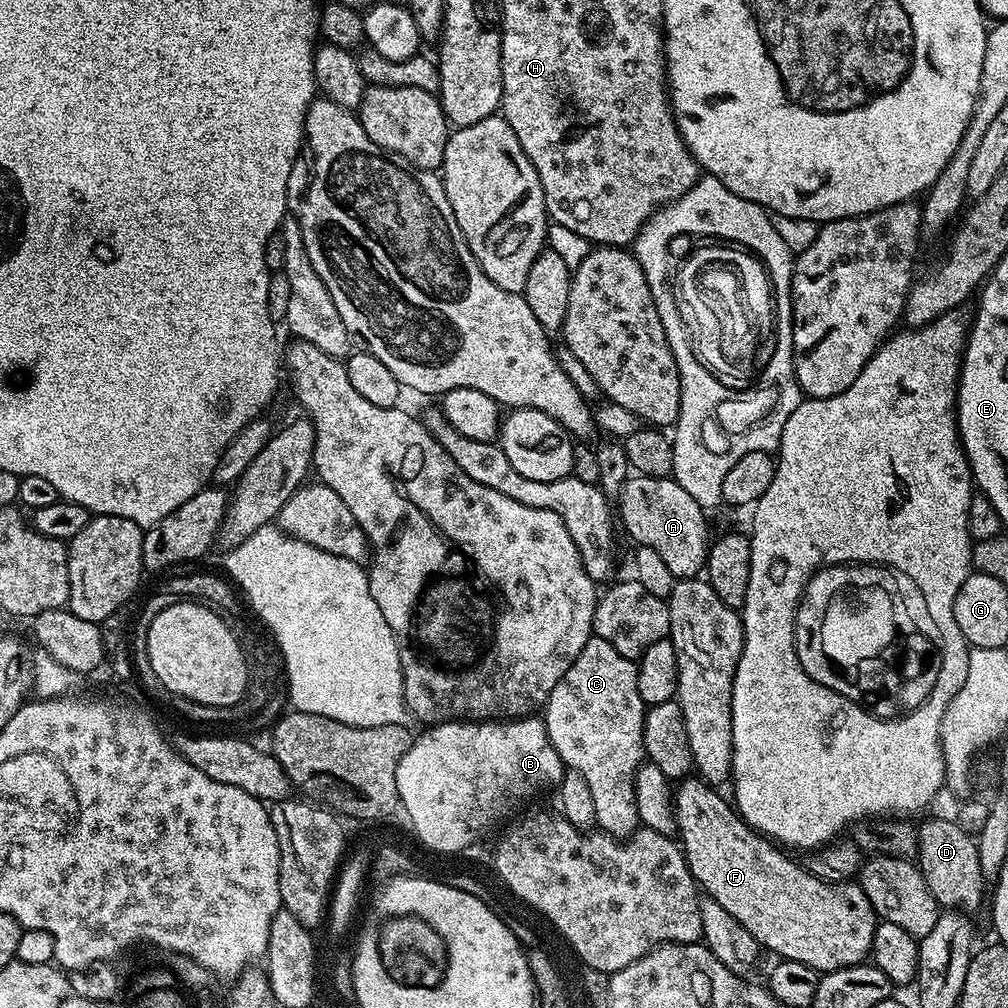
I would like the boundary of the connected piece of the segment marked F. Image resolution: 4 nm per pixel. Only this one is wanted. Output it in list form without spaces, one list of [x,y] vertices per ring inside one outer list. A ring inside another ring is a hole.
[[[685,778],[679,781],[678,787],[674,792],[674,803],[676,806],[676,832],[678,833],[678,843],[684,853],[684,861],[688,864],[688,869],[692,871],[692,877],[695,878],[697,885],[702,889],[703,895],[709,900],[718,902],[718,906],[722,906],[725,910],[730,910],[730,914],[734,914],[734,918],[738,918],[738,922],[742,922],[742,926],[746,926],[746,930],[750,930],[750,934],[754,934],[754,938],[760,943],[761,949],[770,951],[780,960],[789,960],[790,962],[802,962],[802,966],[810,966],[815,972],[825,973],[833,972],[839,968],[846,966],[854,966],[855,964],[865,963],[869,959],[872,943],[874,942],[874,930],[878,923],[878,917],[872,908],[870,898],[866,898],[866,894],[860,889],[859,883],[845,882],[843,884],[831,884],[828,880],[818,878],[812,872],[809,872],[803,863],[795,864],[791,860],[787,851],[781,850],[773,841],[766,836],[753,830],[749,824],[745,824],[743,818],[731,803],[728,804],[715,792],[711,783],[705,782],[703,779]]]

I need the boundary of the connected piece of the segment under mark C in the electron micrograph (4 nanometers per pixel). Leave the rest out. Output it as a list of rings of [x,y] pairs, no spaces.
[[[595,634],[582,646],[582,654],[574,658],[570,670],[562,674],[562,682],[550,690],[550,698],[542,709],[542,719],[546,734],[558,750],[565,769],[572,769],[582,774],[590,786],[594,798],[595,823],[609,836],[627,838],[636,831],[640,824],[638,810],[634,802],[634,778],[646,757],[643,746],[643,722],[646,705],[638,694],[637,661],[626,658]]]

